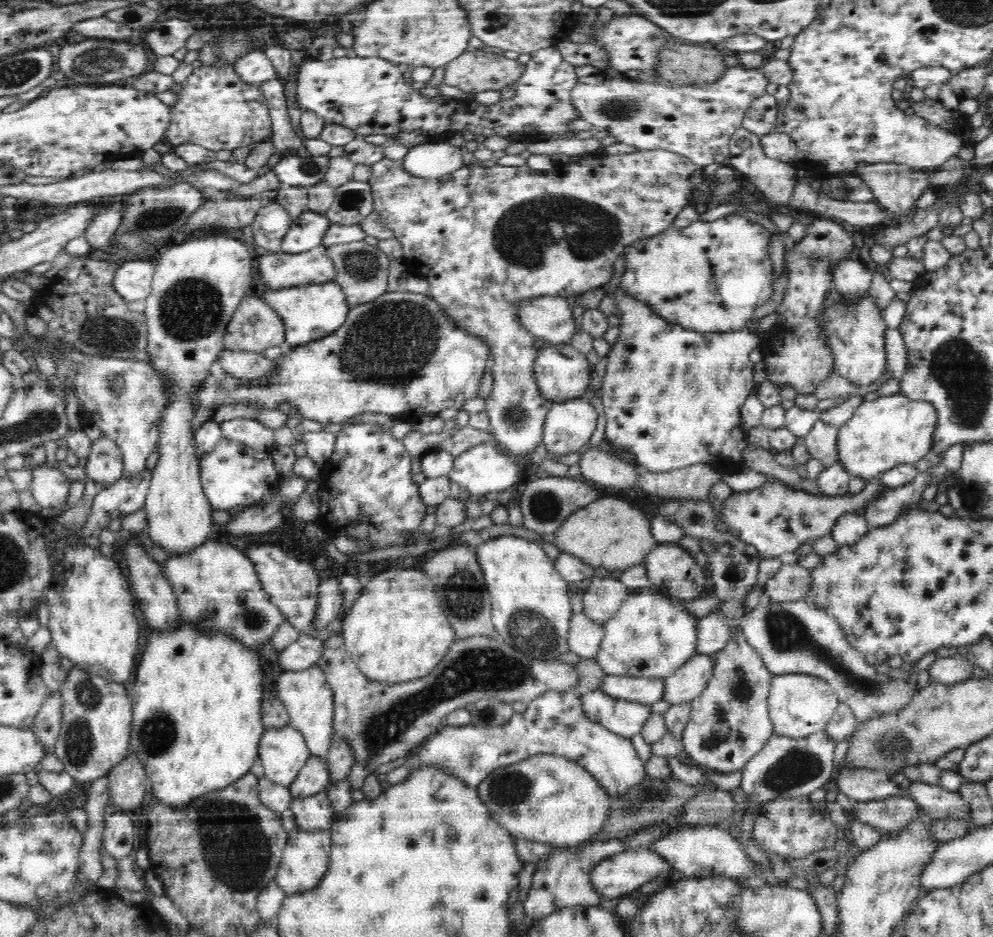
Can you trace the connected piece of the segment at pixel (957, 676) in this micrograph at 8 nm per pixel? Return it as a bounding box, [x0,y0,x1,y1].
[929,656,974,685]

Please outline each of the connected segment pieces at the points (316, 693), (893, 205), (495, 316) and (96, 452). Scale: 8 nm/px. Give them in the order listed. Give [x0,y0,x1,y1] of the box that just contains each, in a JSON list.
[[274,666,334,761],[857,162,930,222],[369,150,698,461],[85,435,123,486]]

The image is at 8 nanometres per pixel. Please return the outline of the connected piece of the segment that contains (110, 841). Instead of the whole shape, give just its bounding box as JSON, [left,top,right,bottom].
[102,810,138,860]

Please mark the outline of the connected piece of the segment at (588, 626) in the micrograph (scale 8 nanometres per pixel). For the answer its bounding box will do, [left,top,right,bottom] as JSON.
[568,611,605,659]

